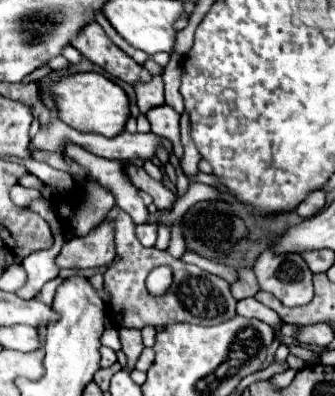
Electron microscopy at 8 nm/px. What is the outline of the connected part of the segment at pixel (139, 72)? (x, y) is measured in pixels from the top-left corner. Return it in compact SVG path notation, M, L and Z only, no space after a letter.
M88 22L70 42L76 50L80 50L82 56L104 68L110 76L120 78L128 84L134 84L138 80L150 80L152 76L148 70L140 64L136 64L126 52L122 52L118 46L112 44L112 40L104 34L102 26L98 22Z

